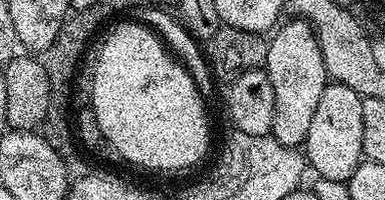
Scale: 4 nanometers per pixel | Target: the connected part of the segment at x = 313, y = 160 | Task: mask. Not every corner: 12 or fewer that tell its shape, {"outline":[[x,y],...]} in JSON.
{"outline":[[329,83],[302,152],[317,178],[348,182],[365,160],[364,98]]}

